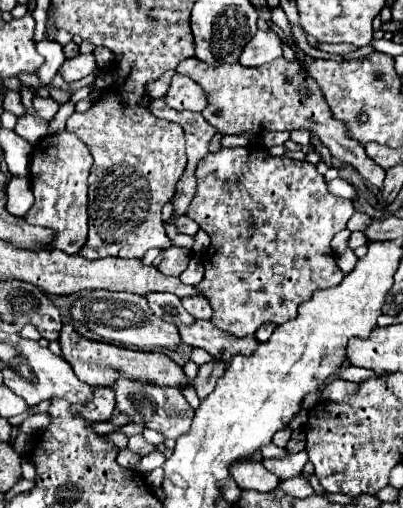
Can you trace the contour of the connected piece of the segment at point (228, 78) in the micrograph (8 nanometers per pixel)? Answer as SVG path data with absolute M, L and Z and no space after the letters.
M284 56L256 68L244 68L242 64L226 64L220 62L216 66L208 66L206 62L190 57L180 62L176 72L194 78L208 94L208 108L204 108L202 116L212 124L220 134L264 134L270 130L294 130L304 128L318 136L324 146L332 152L334 158L352 164L370 184L378 190L384 188L386 170L378 166L364 150L364 146L350 138L348 126L334 118L328 102L322 94L322 88L308 76L308 72L300 66L296 58L286 60Z

